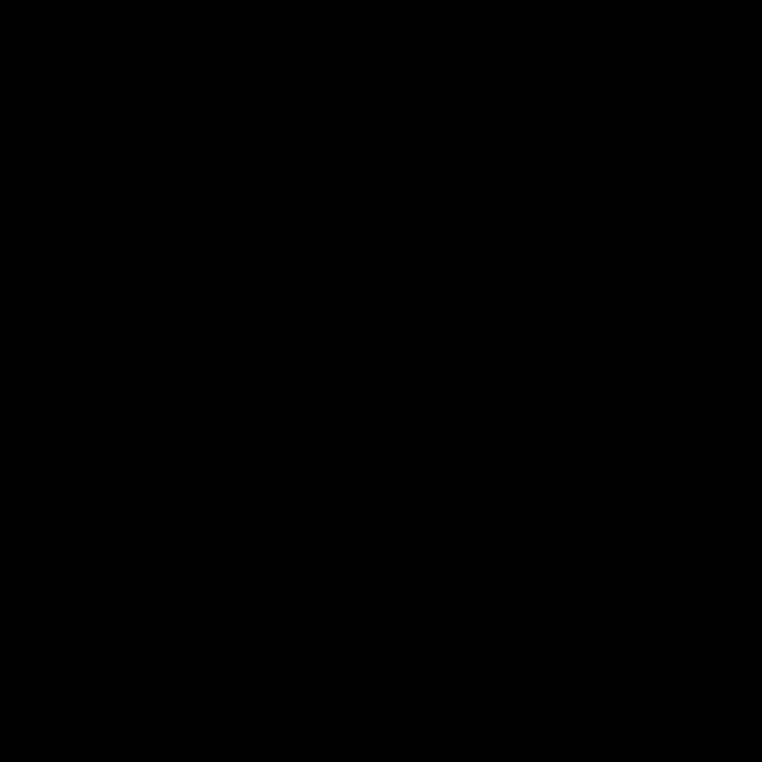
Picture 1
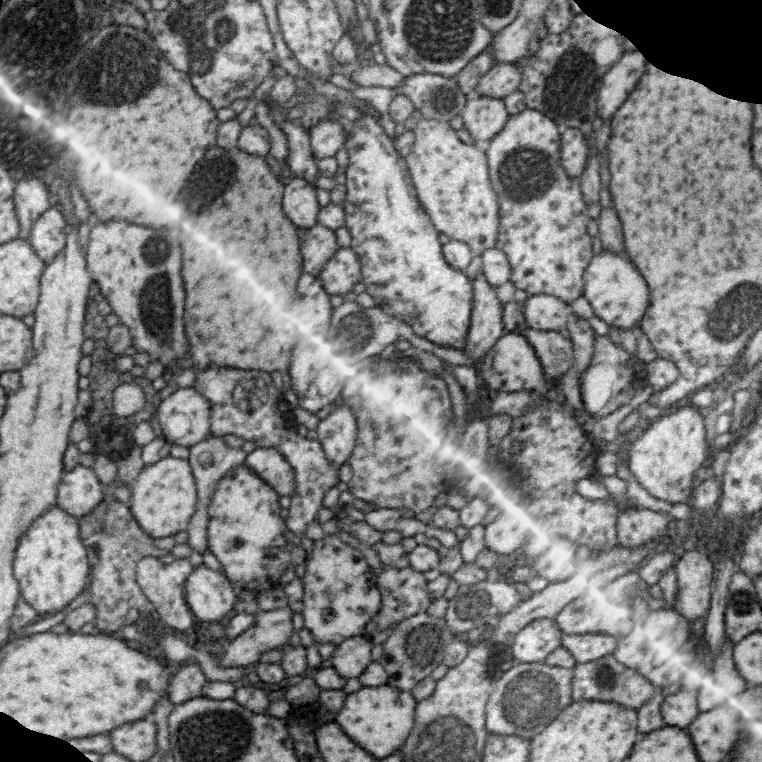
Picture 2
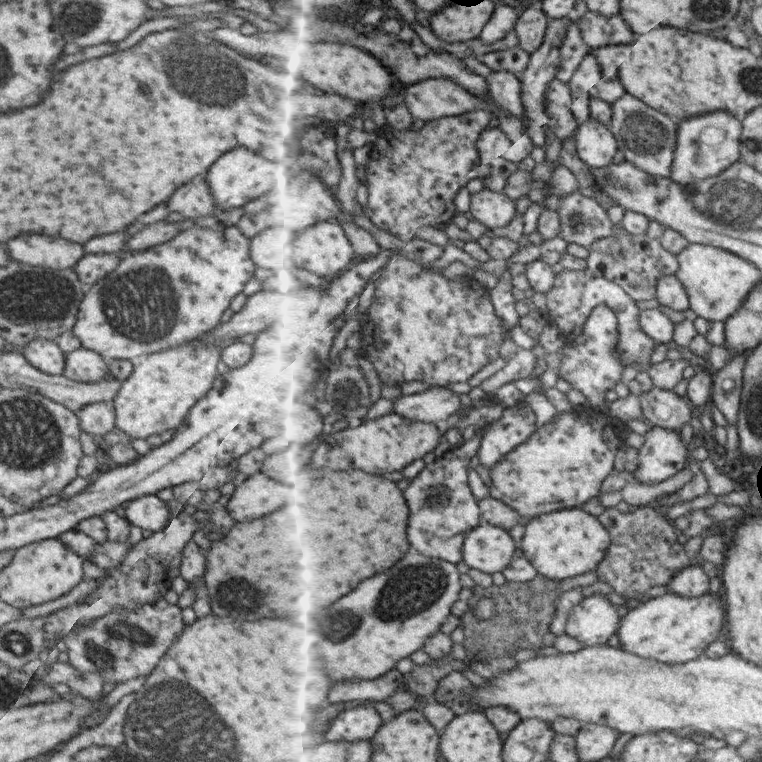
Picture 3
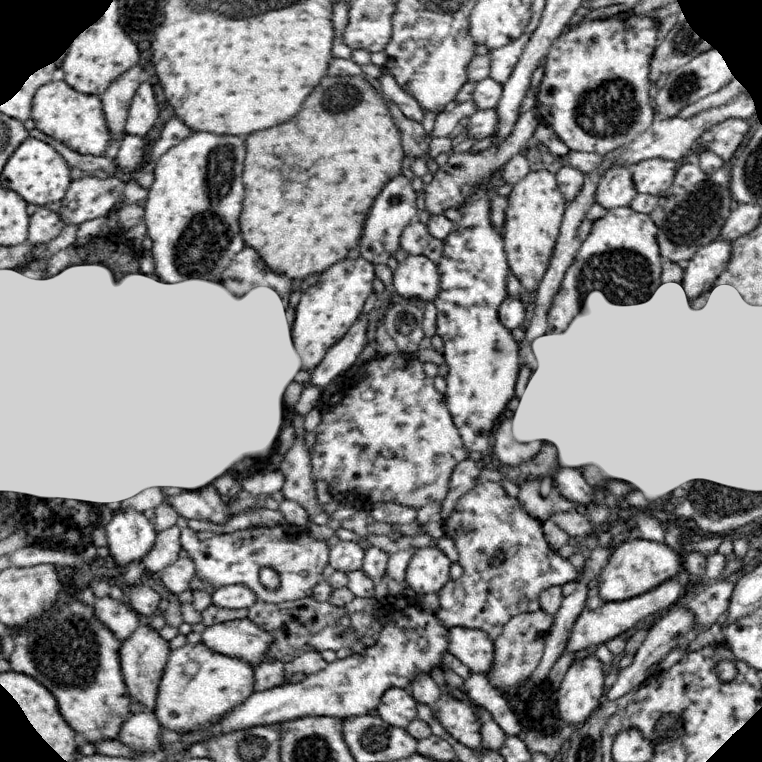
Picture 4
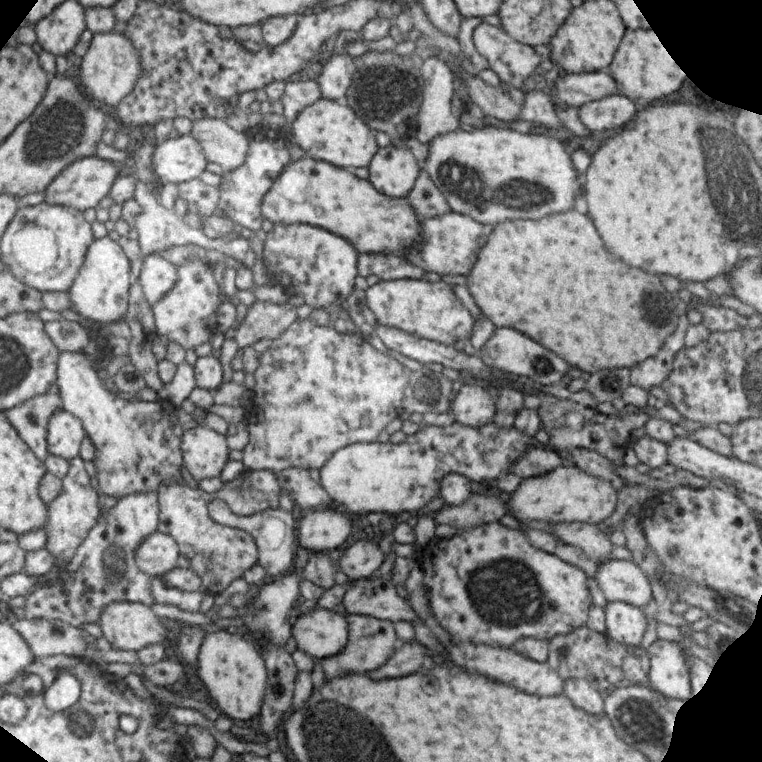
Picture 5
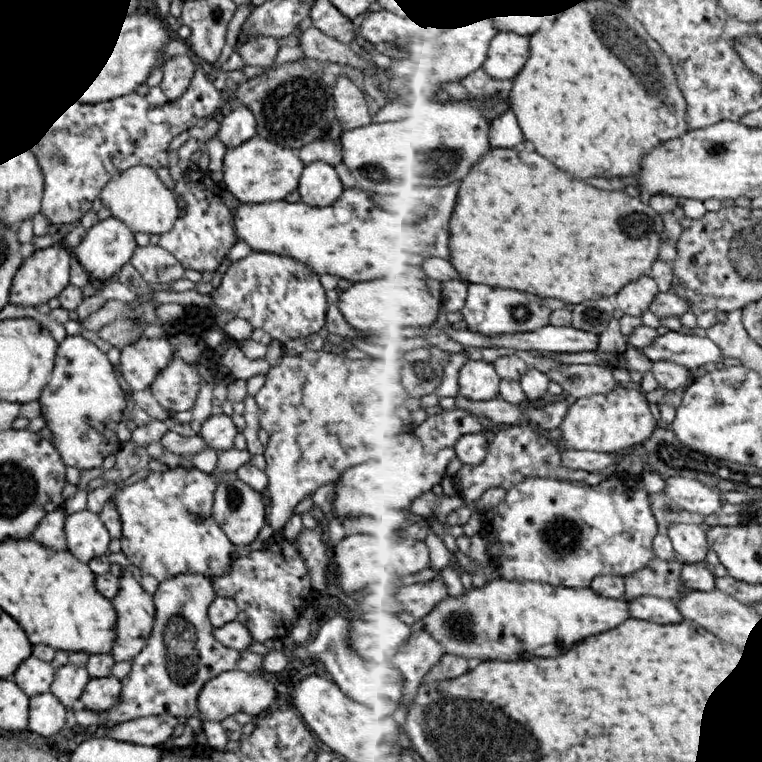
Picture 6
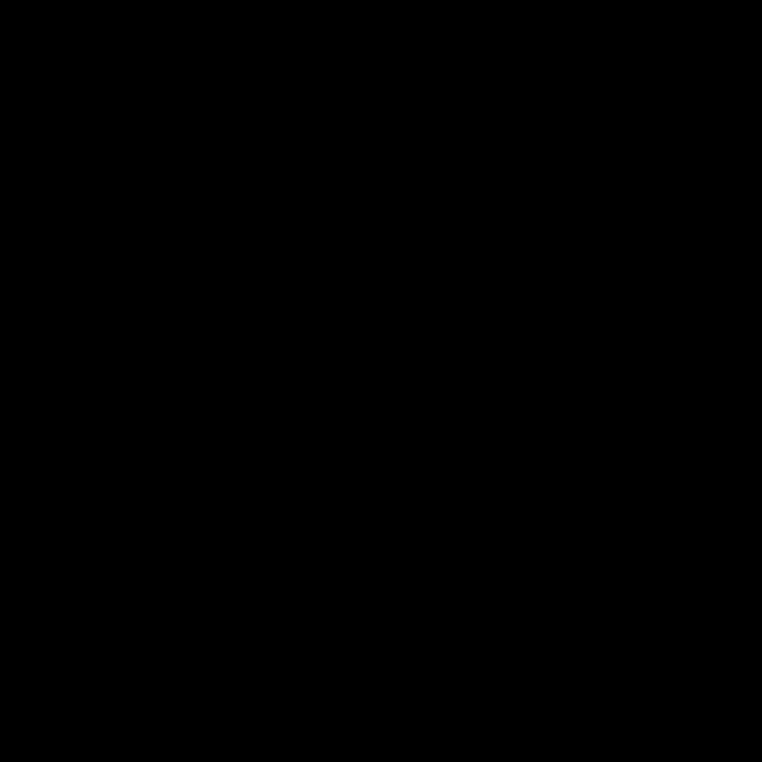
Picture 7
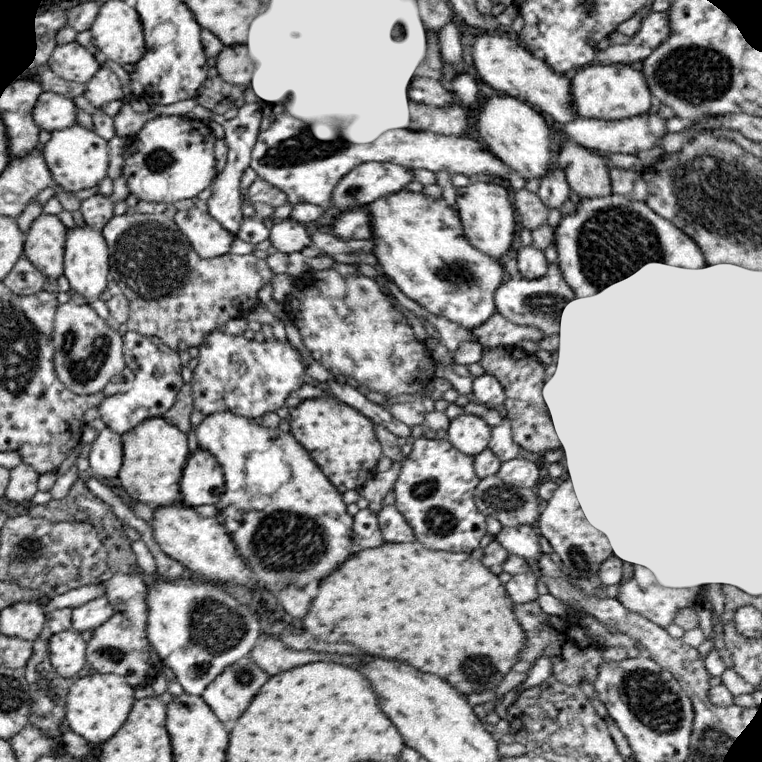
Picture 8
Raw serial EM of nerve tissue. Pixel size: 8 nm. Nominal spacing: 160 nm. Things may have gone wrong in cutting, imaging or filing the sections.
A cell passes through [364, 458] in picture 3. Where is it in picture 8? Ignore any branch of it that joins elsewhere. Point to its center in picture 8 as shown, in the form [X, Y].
[341, 442]

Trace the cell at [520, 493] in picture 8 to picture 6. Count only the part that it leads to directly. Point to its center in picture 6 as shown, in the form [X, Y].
[577, 380]

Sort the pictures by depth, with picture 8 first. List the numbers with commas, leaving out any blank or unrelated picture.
8, 6, 5, 4, 3, 2

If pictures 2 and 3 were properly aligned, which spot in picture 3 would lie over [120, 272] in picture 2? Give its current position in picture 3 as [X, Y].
[357, 654]

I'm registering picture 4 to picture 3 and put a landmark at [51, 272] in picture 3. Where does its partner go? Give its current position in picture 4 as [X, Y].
[699, 245]

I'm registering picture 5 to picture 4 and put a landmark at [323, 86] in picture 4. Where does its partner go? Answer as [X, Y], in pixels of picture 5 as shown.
[650, 286]

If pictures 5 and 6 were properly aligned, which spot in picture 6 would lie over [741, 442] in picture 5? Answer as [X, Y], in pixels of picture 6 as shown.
[743, 325]

